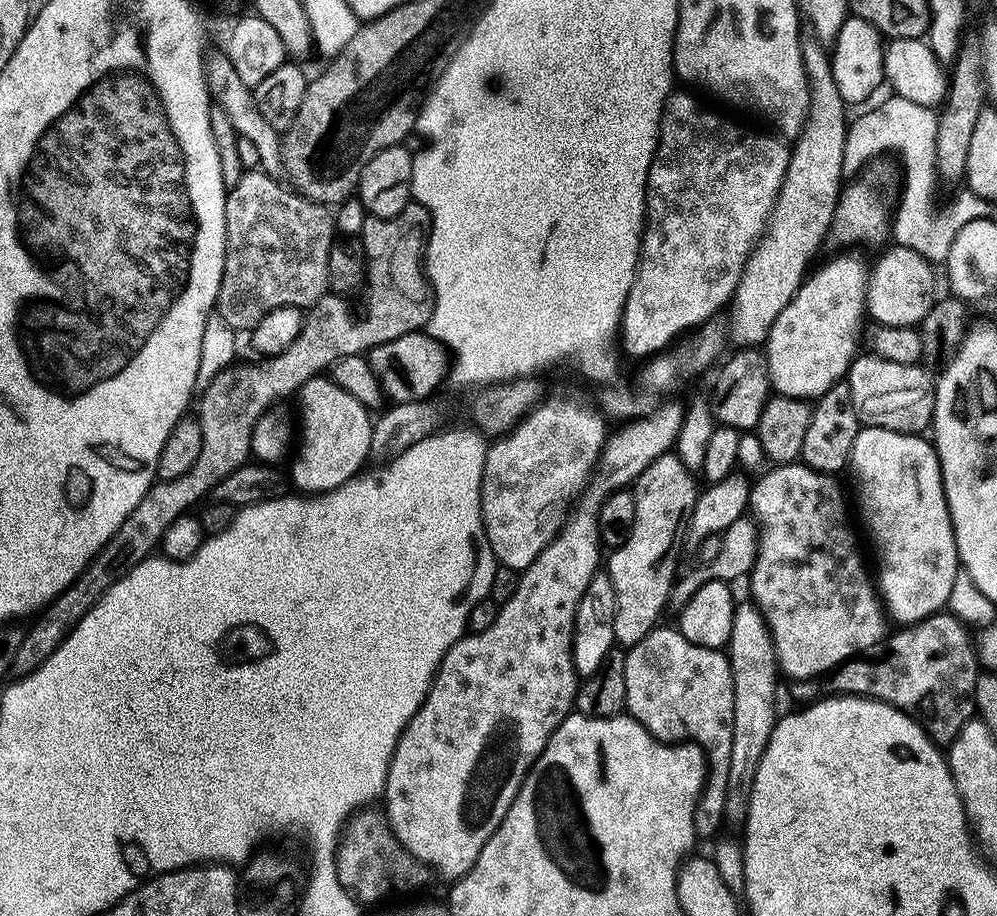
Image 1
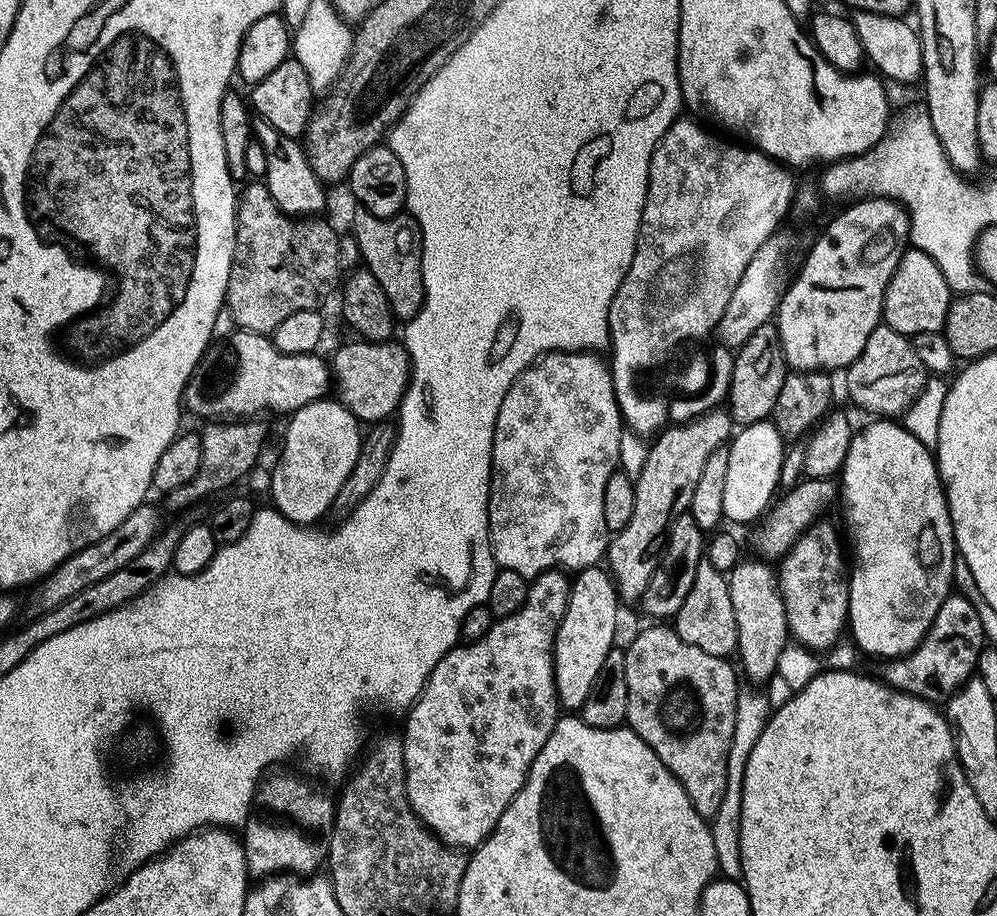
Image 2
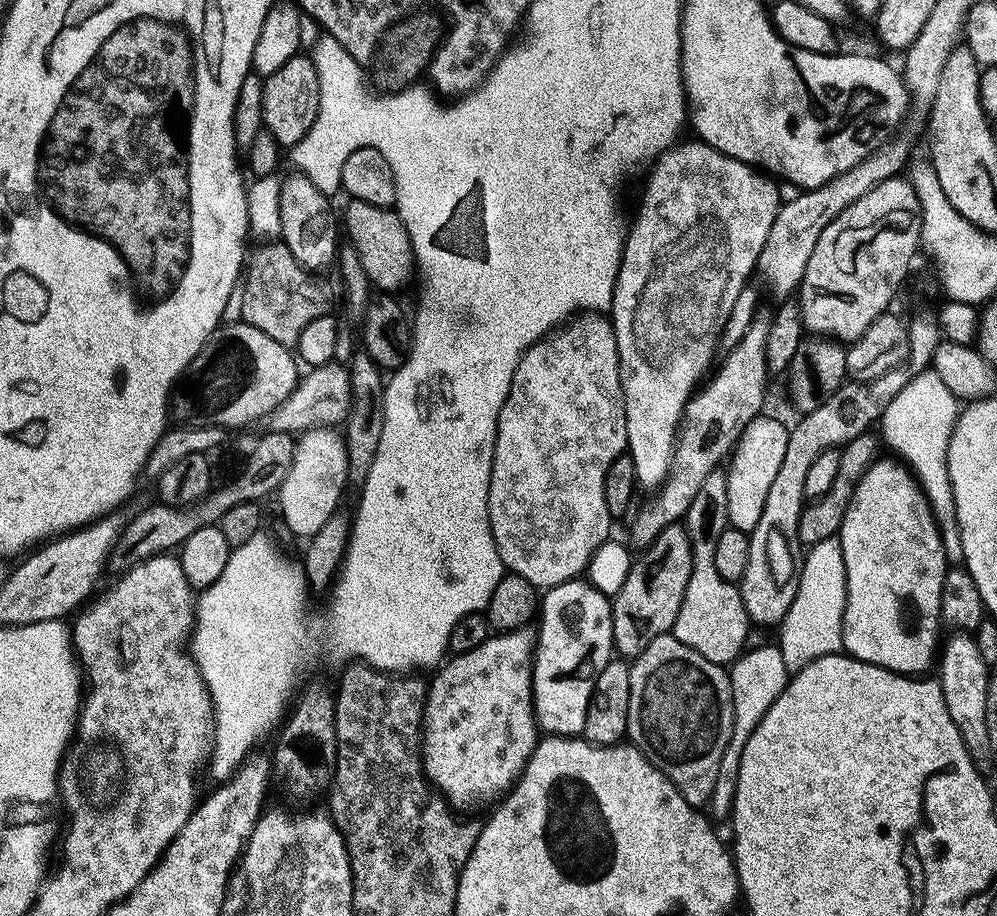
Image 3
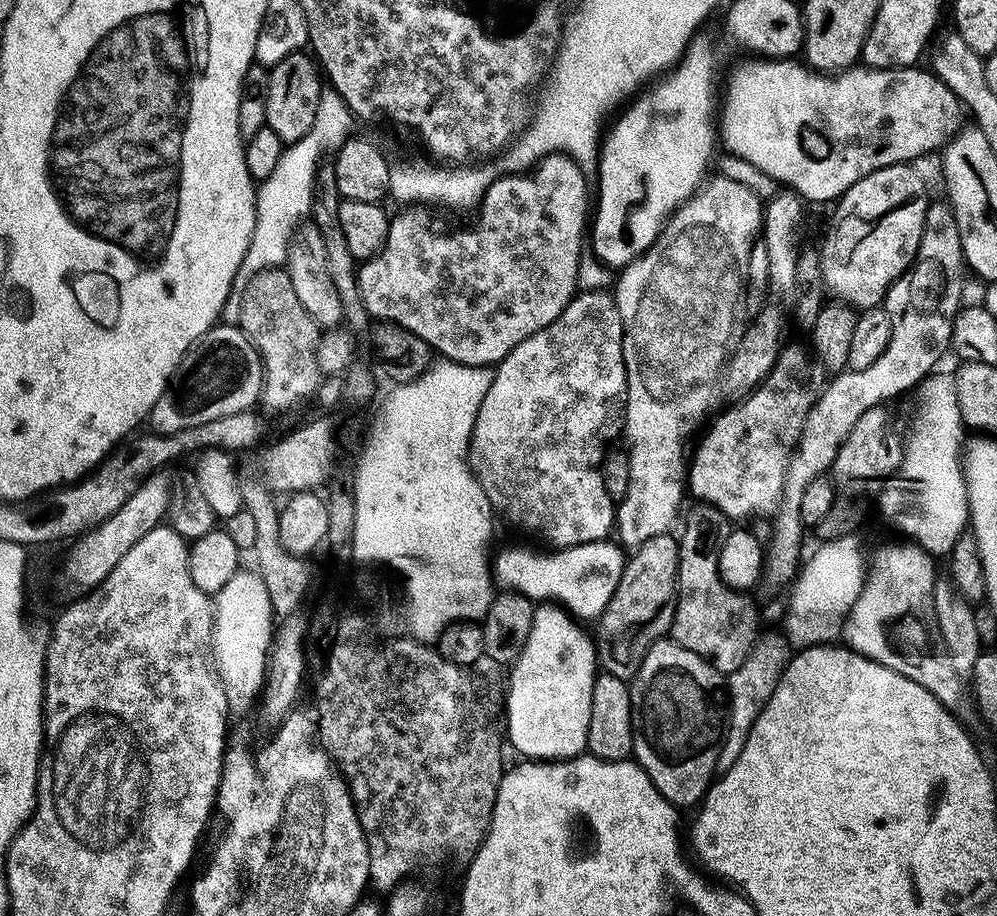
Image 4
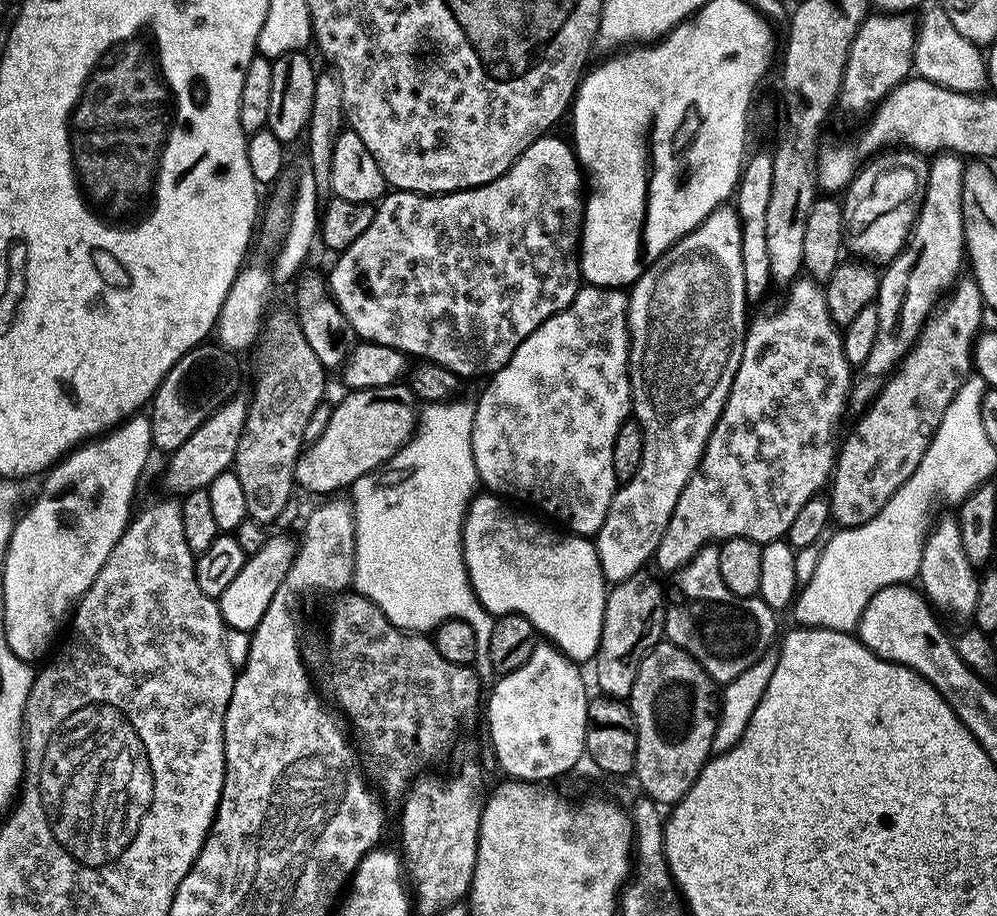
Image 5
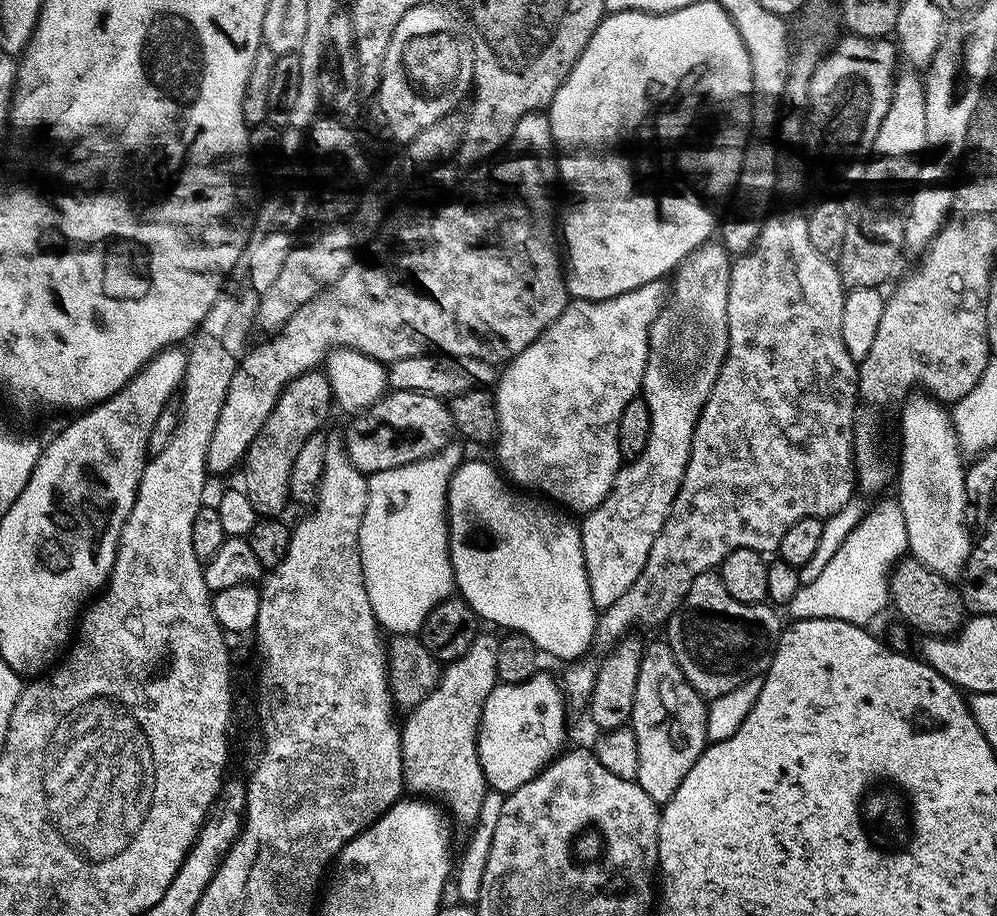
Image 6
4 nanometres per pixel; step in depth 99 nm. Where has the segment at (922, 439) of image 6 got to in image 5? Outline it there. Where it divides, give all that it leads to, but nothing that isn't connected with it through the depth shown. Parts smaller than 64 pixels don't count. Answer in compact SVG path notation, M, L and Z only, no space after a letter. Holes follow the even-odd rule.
M950 514L938 520L931 525L920 550L919 587L933 609L940 611L941 608L952 616L971 618L974 614L974 605L978 600L980 576L977 569L967 561L962 548L962 536L959 534L957 517Z

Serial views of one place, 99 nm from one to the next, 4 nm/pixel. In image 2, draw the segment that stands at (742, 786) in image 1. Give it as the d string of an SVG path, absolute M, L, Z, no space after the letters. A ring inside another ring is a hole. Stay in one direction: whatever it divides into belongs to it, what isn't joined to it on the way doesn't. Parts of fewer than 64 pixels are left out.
M741 559L740 563L727 573L730 586L730 603L734 606L734 622L738 630L736 652L740 656L739 667L753 680L753 685L760 686L763 680L776 676L778 658L784 647L790 643L786 606L778 583L775 567L763 564L760 560Z

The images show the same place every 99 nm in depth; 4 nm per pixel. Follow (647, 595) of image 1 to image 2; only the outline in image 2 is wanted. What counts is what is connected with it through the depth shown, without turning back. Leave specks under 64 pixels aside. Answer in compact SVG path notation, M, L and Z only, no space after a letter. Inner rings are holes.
M724 410L707 412L689 424L672 424L665 427L651 441L652 449L644 456L640 473L635 473L634 515L622 531L608 541L606 568L616 582L616 595L621 601L643 601L646 586L660 565L666 533L672 521L692 507L694 486L702 478L702 469L714 450L725 447L734 435L734 423ZM657 439L657 440L656 440ZM656 440L656 441L655 441Z

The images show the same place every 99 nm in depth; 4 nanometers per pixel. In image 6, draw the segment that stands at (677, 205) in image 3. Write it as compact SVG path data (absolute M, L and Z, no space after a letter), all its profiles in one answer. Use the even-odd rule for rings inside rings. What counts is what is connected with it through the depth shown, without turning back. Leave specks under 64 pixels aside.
M709 242L695 248L676 269L676 285L673 288L671 285L664 307L650 326L648 357L642 378L642 399L646 406L650 406L650 442L646 442L646 450L642 450L636 460L629 460L621 467L608 497L578 524L590 594L597 609L609 608L622 598L622 594L626 594L626 590L630 590L630 586L634 586L634 578L642 574L642 566L646 566L646 558L650 558L650 546L654 546L654 538L658 538L670 514L670 506L682 486L694 426L702 414L702 406L706 406L706 398L710 398L710 390L714 390L714 382L728 353L730 326L726 318L726 298L730 294L732 262L733 257L723 243Z

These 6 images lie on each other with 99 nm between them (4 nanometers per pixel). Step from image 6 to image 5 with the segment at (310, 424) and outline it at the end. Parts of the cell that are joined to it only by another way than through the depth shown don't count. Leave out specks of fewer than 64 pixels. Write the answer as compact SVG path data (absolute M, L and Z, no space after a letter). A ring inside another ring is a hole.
M291 311L288 312L276 312L273 316L271 313L263 322L262 339L258 344L260 377L256 380L256 389L250 395L246 426L242 430L242 438L238 438L238 450L231 466L231 471L236 473L242 485L243 497L246 498L247 519L257 520L265 526L272 526L292 500L292 488L296 484L296 459L305 447L306 422L310 422L310 414L314 414L314 410L325 399L326 369L322 362L318 362L318 354L310 350L300 329L299 319Z

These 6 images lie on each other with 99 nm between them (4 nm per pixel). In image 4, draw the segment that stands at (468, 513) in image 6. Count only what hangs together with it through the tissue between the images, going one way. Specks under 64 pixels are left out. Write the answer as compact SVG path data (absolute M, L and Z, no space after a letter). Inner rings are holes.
M607 539L552 550L547 554L549 556L543 556L528 548L502 549L494 556L495 583L501 589L521 592L534 602L555 602L581 621L599 621L618 586L618 578L622 578L626 556L621 545Z

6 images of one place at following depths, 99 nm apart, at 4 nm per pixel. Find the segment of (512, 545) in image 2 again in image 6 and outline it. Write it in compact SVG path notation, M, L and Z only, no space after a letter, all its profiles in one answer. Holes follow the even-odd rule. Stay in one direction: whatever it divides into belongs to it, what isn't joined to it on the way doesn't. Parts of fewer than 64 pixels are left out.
M663 279L655 280L605 300L573 299L562 314L558 314L555 322L537 340L530 342L522 354L509 360L499 373L494 385L494 460L501 473L517 489L539 494L553 505L579 514L592 512L608 497L614 478L622 467L618 450L618 418L622 418L622 410L641 395L650 326L666 303L664 283Z

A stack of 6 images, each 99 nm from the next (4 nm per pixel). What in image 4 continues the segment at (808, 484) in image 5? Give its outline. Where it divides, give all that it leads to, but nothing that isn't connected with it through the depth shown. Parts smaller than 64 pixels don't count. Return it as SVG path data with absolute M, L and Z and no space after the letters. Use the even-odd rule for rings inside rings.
M790 344L781 347L776 365L772 367L766 379L743 397L737 408L730 409L717 420L697 450L696 457L695 452L691 457L690 467L686 472L687 491L691 495L693 492L697 501L714 506L723 516L727 516L729 521L748 522L744 520L750 519L751 516L771 518L776 515L782 502L782 490L792 461L792 453L800 443L808 415L812 413L813 405L818 400L816 376L812 373L813 357L807 347L804 349Z

